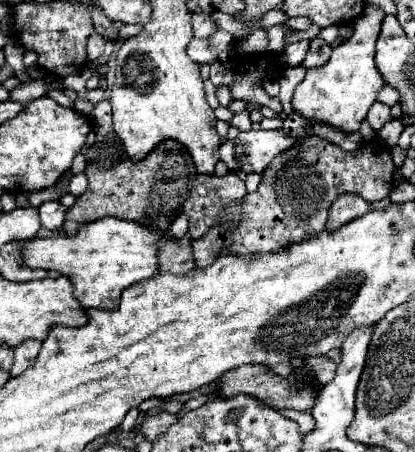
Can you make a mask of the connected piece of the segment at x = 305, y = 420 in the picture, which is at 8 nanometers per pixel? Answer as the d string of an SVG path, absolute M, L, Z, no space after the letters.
M281 410L283 416L289 416L291 420L295 420L301 428L301 434L309 434L313 432L313 416L311 412L297 412L297 410Z

